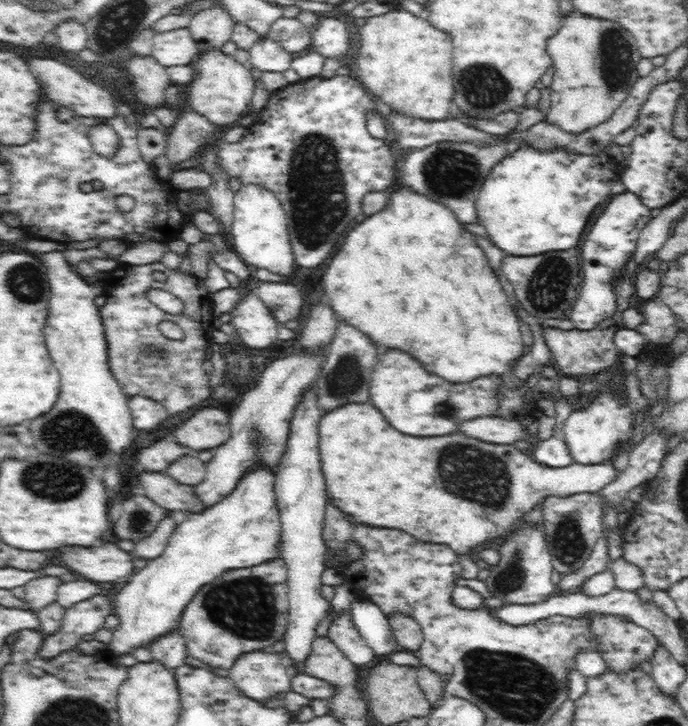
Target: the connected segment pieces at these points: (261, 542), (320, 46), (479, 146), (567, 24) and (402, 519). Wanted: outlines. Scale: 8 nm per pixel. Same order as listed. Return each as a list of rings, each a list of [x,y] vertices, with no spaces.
[[[262,464],[248,469],[238,479],[235,490],[220,503],[193,513],[189,520],[177,524],[161,556],[132,574],[130,582],[124,582],[122,590],[115,594],[116,614],[122,626],[114,631],[110,650],[119,654],[136,644],[152,644],[166,631],[178,627],[183,608],[200,587],[214,581],[216,576],[280,559],[281,520],[276,503],[275,471]]]
[[[320,17],[318,23],[310,27],[311,43],[307,46],[308,51],[316,51],[324,58],[335,56],[340,60],[348,52],[350,44],[350,32],[343,20],[332,17]]]
[[[526,108],[517,115],[518,122],[510,132],[492,135],[489,141],[442,141],[421,149],[407,150],[398,165],[398,183],[404,183],[426,194],[430,199],[448,205],[463,224],[477,222],[476,197],[479,195],[484,179],[490,174],[490,169],[507,155],[506,146],[512,135],[524,132],[538,121],[544,120],[537,108]]]
[[[576,9],[561,16],[559,30],[547,40],[547,53],[552,59],[554,76],[545,120],[570,133],[579,133],[603,123],[626,100],[639,78],[636,70],[643,57],[635,36],[626,31],[626,27],[614,20],[581,15]]]
[[[368,401],[367,403],[344,403],[343,406],[331,408],[330,411],[324,412],[319,421],[319,429],[317,430],[319,435],[319,450],[321,459],[321,471],[324,475],[326,492],[330,503],[342,512],[350,514],[354,518],[356,523],[364,523],[365,526],[370,527],[384,527],[384,528],[400,528],[408,534],[412,534],[415,539],[429,542],[429,543],[442,543],[447,544],[452,550],[456,552],[468,552],[472,548],[476,548],[478,544],[484,544],[492,538],[498,538],[498,536],[504,536],[506,532],[510,532],[514,526],[514,522],[524,516],[524,512],[528,512],[534,504],[538,502],[542,496],[546,494],[558,494],[561,499],[564,496],[572,496],[580,493],[594,493],[596,490],[602,490],[602,486],[606,487],[610,482],[616,478],[616,472],[614,471],[611,462],[607,462],[603,467],[598,470],[598,465],[584,465],[573,463],[565,467],[549,467],[546,465],[538,466],[538,463],[534,461],[530,455],[526,452],[522,454],[522,451],[516,450],[516,448],[509,444],[494,444],[479,440],[478,438],[471,438],[463,432],[452,432],[451,434],[444,436],[430,436],[430,437],[418,437],[404,435],[402,432],[396,431],[396,428],[389,424],[389,421],[381,414],[380,410],[377,410],[374,403]]]

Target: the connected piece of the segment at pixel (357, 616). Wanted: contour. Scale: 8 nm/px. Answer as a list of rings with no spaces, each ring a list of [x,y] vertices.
[[[354,600],[350,606],[350,613],[362,638],[375,654],[384,655],[396,651],[398,644],[390,621],[372,601]]]

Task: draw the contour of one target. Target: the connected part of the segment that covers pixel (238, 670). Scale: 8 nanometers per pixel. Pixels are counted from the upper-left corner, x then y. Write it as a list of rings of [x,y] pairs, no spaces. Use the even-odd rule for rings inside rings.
[[[270,649],[250,651],[238,656],[234,664],[228,669],[228,676],[236,683],[244,695],[260,704],[271,695],[284,694],[291,686],[291,678],[300,672],[298,663],[290,657],[286,649],[281,652],[271,652]]]

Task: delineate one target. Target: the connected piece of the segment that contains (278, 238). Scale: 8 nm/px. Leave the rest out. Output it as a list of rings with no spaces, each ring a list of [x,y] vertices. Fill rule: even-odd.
[[[242,183],[233,196],[233,220],[229,230],[230,246],[246,264],[266,268],[276,274],[290,274],[294,264],[287,228],[287,216],[276,194],[256,183]]]

